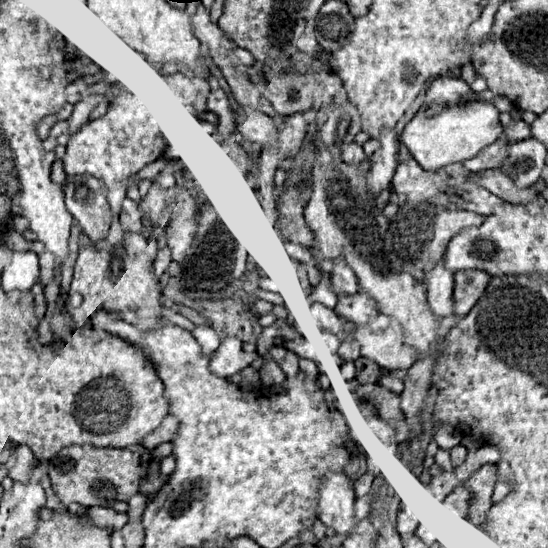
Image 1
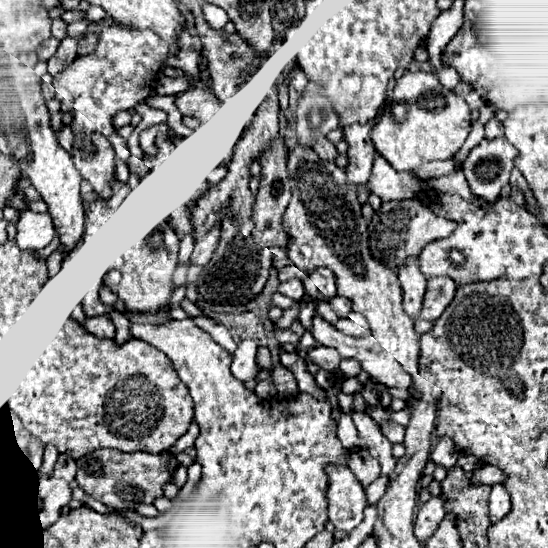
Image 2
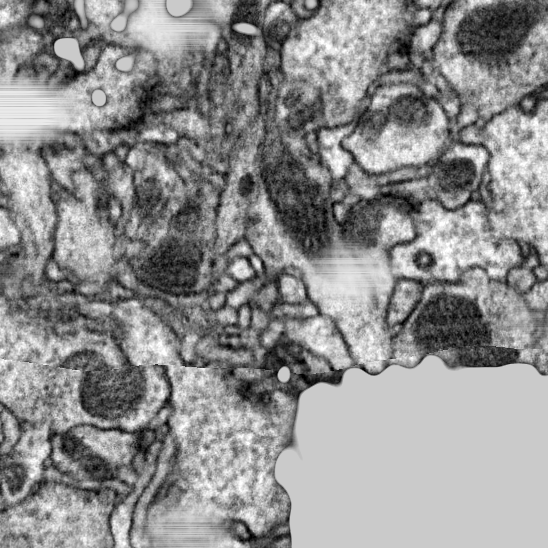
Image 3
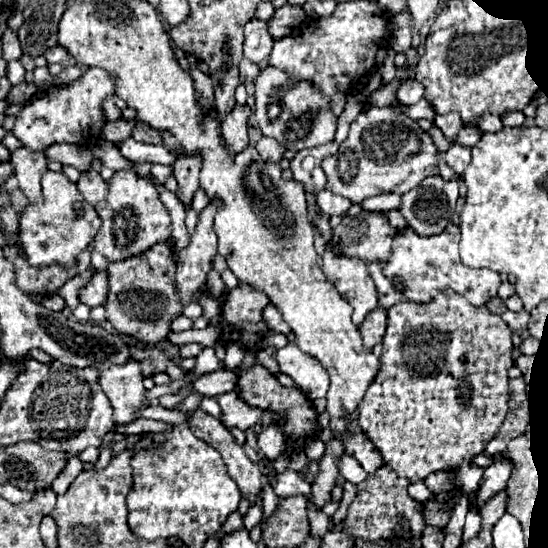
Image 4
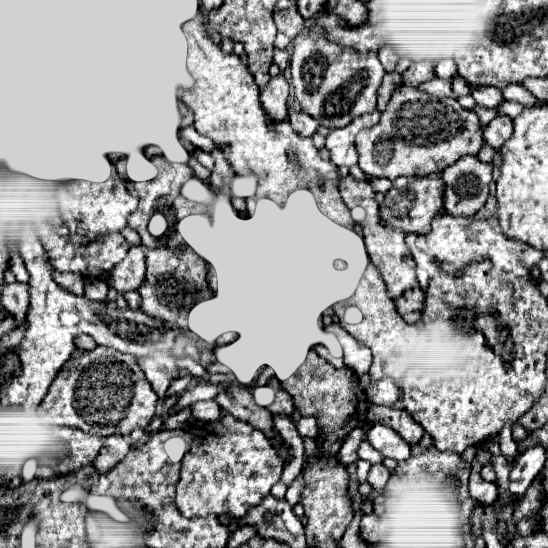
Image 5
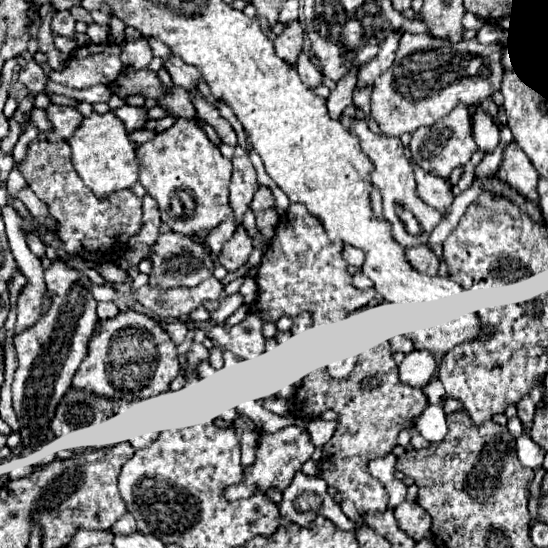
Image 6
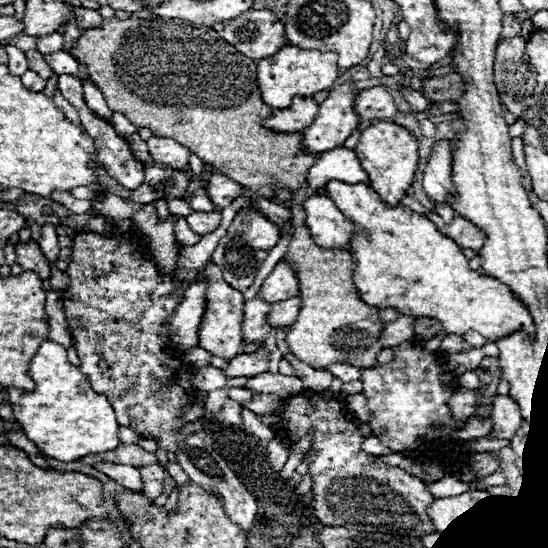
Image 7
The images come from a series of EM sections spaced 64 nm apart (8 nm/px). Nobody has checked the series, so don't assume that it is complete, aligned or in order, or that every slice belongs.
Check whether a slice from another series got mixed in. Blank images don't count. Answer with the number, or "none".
7

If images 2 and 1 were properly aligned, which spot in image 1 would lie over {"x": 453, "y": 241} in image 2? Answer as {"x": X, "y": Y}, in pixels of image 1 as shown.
{"x": 482, "y": 234}

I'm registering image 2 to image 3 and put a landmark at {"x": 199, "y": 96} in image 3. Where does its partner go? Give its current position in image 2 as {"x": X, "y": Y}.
{"x": 205, "y": 79}

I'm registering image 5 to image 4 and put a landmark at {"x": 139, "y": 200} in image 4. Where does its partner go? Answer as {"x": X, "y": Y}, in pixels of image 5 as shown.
{"x": 177, "y": 182}

